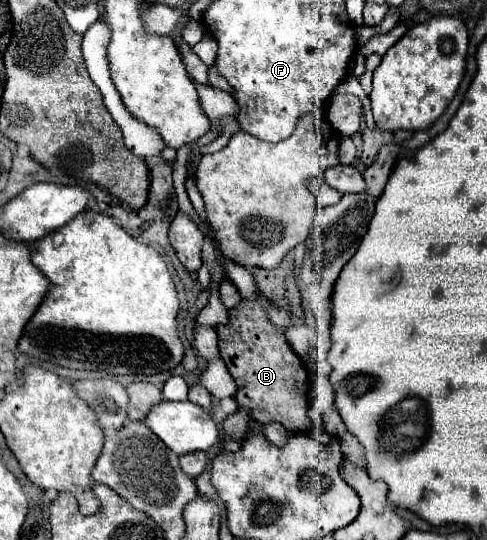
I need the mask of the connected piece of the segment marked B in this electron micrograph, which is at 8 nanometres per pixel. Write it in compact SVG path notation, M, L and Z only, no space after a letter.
M241 300L235 308L229 312L229 322L217 326L219 334L219 350L221 356L237 384L237 394L235 400L239 402L241 408L253 410L253 418L261 424L271 424L279 422L283 424L289 432L307 432L313 426L309 418L309 372L305 364L301 364L301 358L293 352L293 348L285 340L285 330L275 326L267 314L269 302L265 300Z

